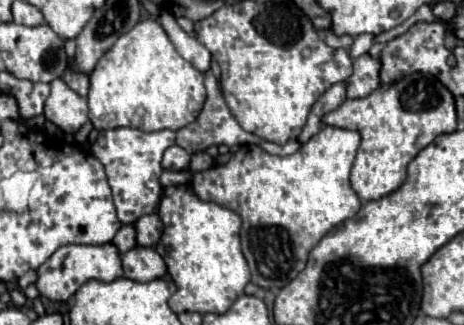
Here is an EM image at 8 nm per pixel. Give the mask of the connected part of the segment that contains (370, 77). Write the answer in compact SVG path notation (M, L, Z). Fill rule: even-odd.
M368 53L354 59L354 73L344 81L346 97L348 99L366 97L372 91L376 91L380 85L378 75L380 75L380 63L376 59L372 59Z

